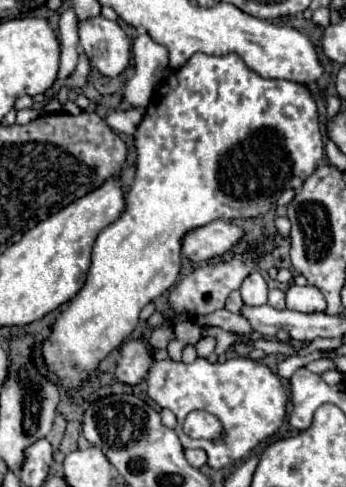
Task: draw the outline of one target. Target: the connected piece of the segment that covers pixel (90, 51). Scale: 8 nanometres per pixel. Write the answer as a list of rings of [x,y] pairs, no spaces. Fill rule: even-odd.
[[[104,16],[88,18],[80,24],[80,46],[90,64],[104,76],[118,76],[130,62],[130,38],[118,22]]]

